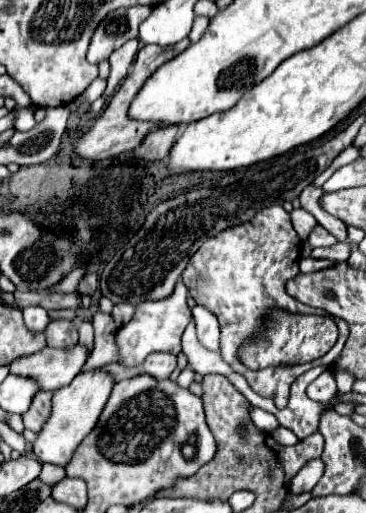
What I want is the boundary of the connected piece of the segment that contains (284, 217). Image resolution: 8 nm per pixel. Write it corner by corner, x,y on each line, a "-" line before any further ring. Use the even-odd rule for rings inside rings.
271,205
261,209
251,221
229,227
223,233
215,235
213,239
205,241
205,245
189,259
181,275
195,303
213,311
213,315
217,315
217,321
221,325
221,357
225,359
225,363
229,363
233,371
243,375
257,395
275,397
277,409
285,407
285,403
289,401
289,387
297,379
297,375
303,375
305,371
317,365
331,365
339,357
349,337
347,323
341,317
333,317
333,321
339,327
339,339
327,355
315,359
313,363
305,363
297,367
285,367
285,365
267,367
261,371
251,371
239,363
237,359
239,343
247,335
257,331
261,323
261,315
269,307
283,307
293,313
327,315
323,309
303,305
285,293
285,283
299,273
299,251
301,251
301,239
291,225
289,213
281,205

